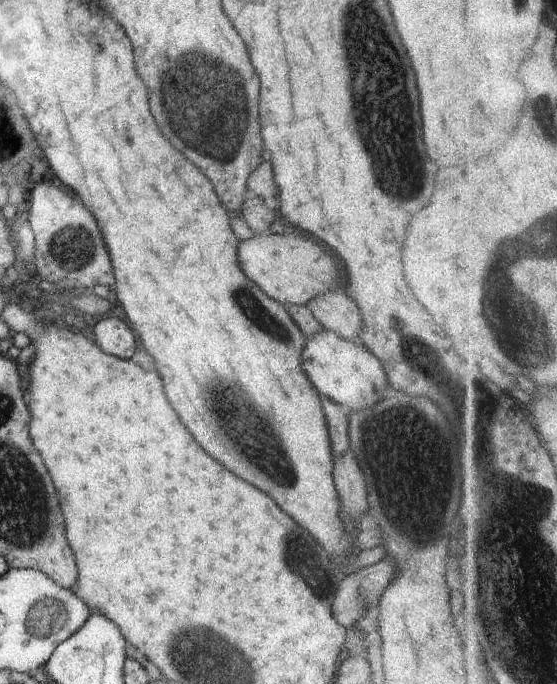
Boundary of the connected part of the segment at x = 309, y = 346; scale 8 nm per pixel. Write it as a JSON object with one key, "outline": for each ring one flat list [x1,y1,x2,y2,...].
{"outline":[[324,329,310,338,306,337,300,354,302,354,302,368,308,374,310,382,316,386,318,394,322,394,322,396,329,398,332,402,342,405,348,411,364,410,366,406,374,406,376,402,380,402,383,397,385,398,391,393,388,386,388,378,386,378,386,372,384,372,382,364,378,362,378,358,369,350,366,350,358,341,346,340,335,332]]}

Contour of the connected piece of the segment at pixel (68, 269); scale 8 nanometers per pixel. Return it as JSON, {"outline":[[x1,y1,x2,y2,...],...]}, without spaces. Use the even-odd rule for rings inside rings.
{"outline":[[38,184,29,198,28,222,33,230,36,250,34,266,42,280,60,288,86,288,114,286,114,274,106,244,102,240,96,218,82,206,78,198,54,184]]}

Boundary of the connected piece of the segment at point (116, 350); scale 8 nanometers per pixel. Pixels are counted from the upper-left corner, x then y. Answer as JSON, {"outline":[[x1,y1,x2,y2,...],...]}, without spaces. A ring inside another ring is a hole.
{"outline":[[118,317,104,318,94,326,95,343,108,355,130,360,136,351,136,340,130,329]]}

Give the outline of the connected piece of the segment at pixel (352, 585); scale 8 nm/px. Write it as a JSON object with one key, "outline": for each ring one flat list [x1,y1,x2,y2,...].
{"outline":[[386,558,386,560,382,560,374,564,374,566,362,568,345,576,340,582,339,590,333,603,333,616,338,620,338,623,342,624,346,629,352,626,356,627,358,622,365,623,367,621,365,616,369,617,372,611,377,608,386,586,392,583,394,572,396,572,394,560]]}

